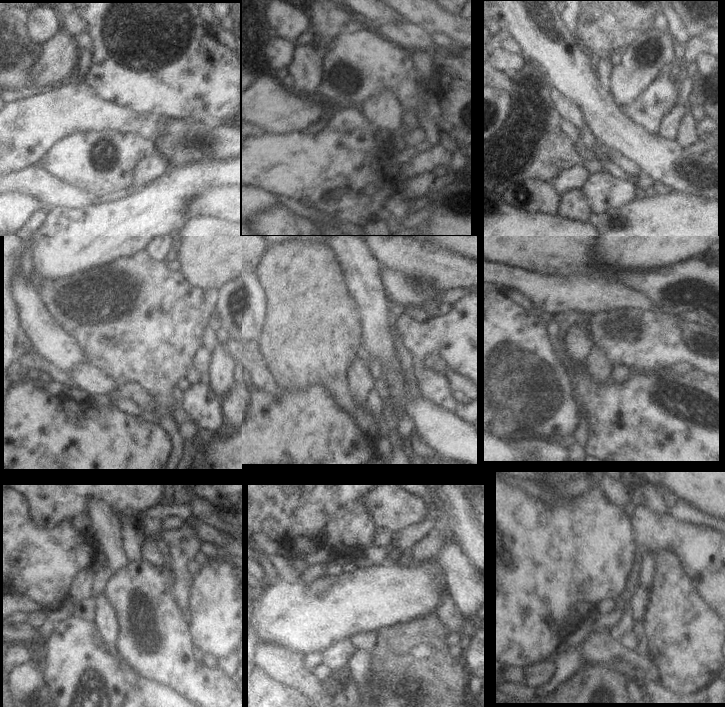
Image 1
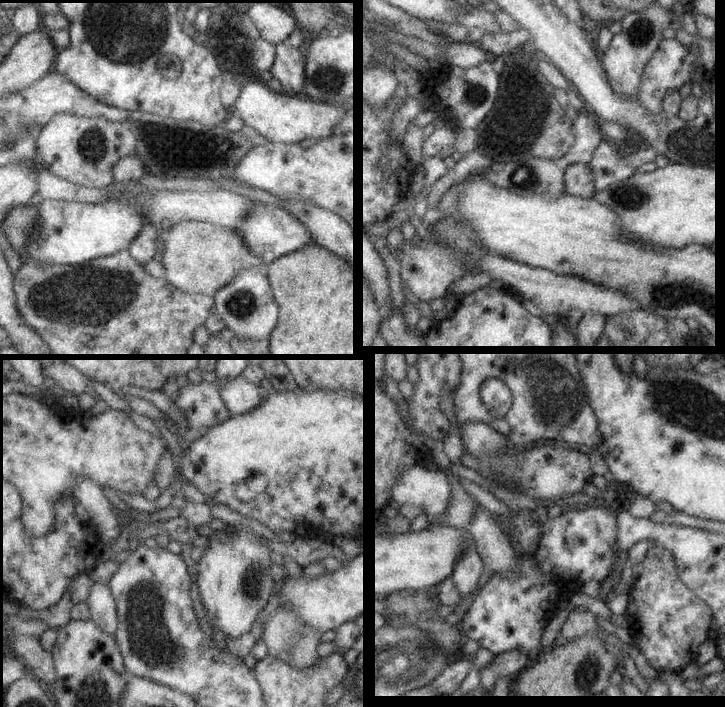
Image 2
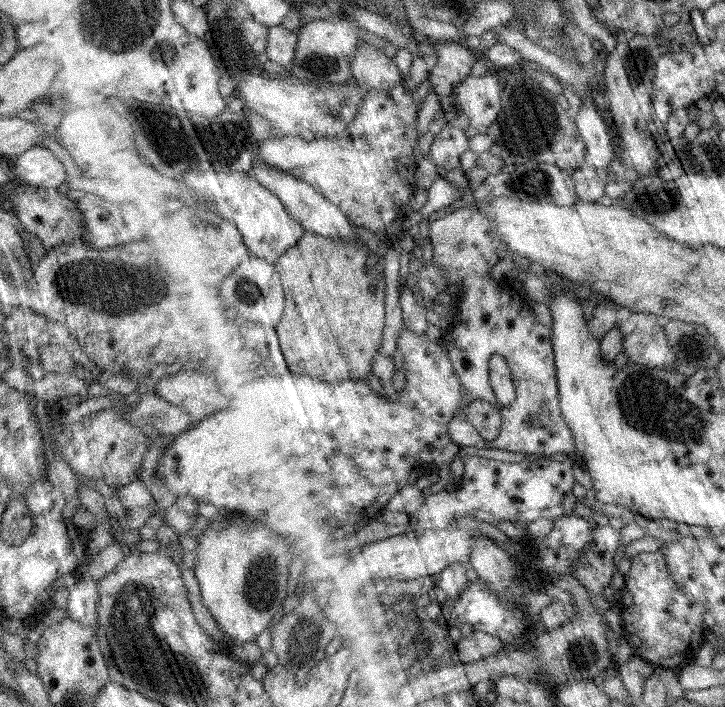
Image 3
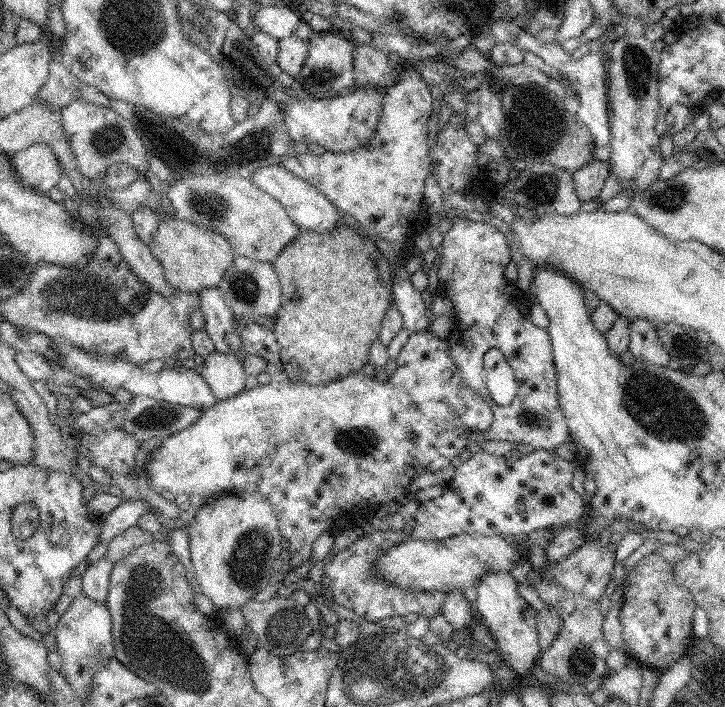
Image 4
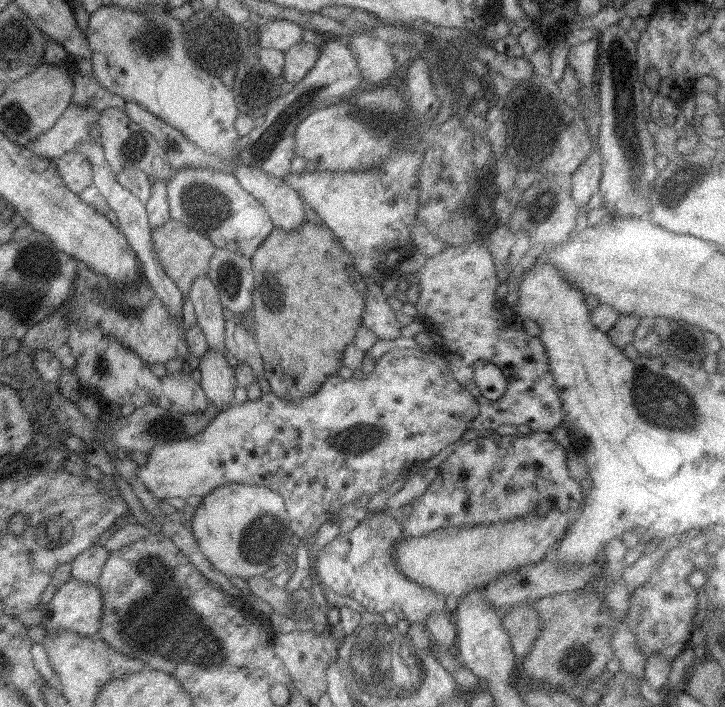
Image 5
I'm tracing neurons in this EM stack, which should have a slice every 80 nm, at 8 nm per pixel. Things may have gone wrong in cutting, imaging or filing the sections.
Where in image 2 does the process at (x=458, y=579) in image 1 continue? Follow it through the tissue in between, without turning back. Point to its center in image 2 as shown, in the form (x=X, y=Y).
(x=469, y=567)

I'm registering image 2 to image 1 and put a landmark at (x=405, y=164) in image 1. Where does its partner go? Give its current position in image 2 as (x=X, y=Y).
(x=406, y=154)

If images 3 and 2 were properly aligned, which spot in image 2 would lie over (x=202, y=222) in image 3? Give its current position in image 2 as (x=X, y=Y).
(x=192, y=234)

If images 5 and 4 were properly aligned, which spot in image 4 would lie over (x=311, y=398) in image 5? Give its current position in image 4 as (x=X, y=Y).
(x=325, y=389)

